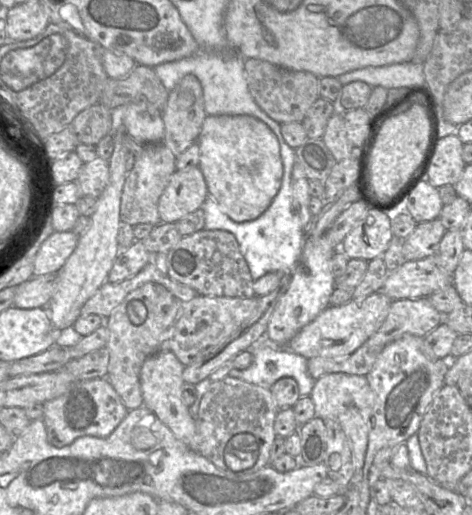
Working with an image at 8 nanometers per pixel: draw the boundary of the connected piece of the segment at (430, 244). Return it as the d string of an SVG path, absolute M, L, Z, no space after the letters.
M439 218L417 223L413 233L403 241L405 260L420 260L434 256L446 229Z

